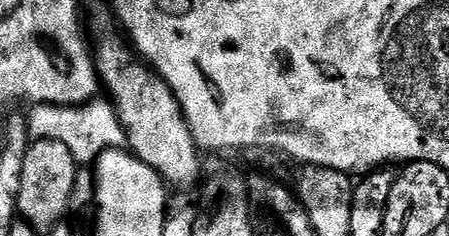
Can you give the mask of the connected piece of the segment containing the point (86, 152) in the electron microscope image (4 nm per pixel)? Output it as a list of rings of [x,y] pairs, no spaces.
[[[92,99],[78,106],[57,106],[36,103],[28,110],[26,122],[32,139],[57,139],[71,149],[79,164],[94,163],[103,151],[124,149],[128,142],[126,132],[118,120],[117,112],[110,101]]]

